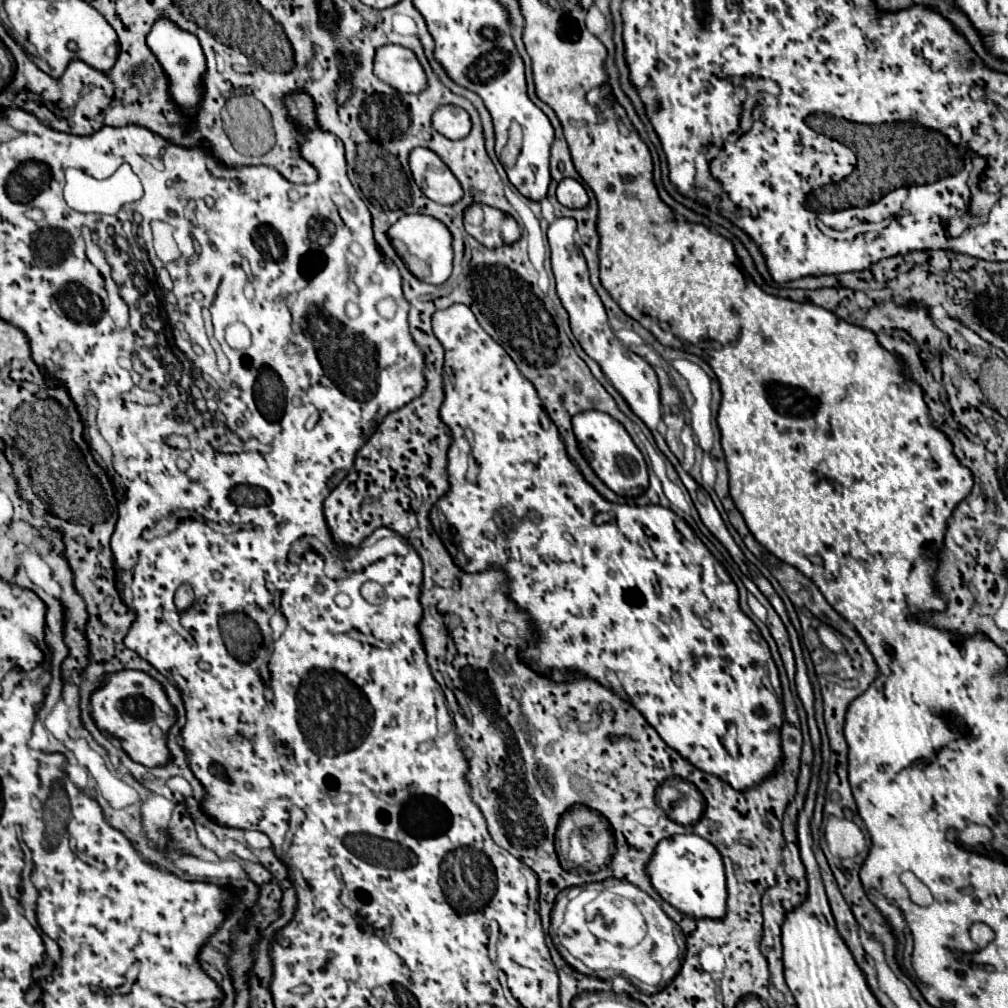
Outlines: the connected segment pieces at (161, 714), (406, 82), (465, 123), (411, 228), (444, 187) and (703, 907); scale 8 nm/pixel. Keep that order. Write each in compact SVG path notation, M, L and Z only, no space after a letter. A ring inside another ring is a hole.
M120 670L104 676L102 686L98 686L90 696L90 716L98 730L104 734L110 734L120 740L122 750L138 764L142 766L162 766L168 762L168 748L164 746L164 734L168 732L168 726L176 722L176 710L172 710L172 704L168 702L164 690L160 690L160 684L154 678L148 678L148 674L140 674L138 670Z
M382 46L374 52L374 74L398 92L422 92L426 76L416 56L402 46Z
M440 106L432 114L432 128L450 140L460 140L468 136L470 126L472 124L468 114L456 106Z
M406 214L398 218L388 228L386 234L396 254L402 258L408 270L419 280L440 285L450 277L453 269L453 239L450 230L440 220L432 216L424 216L424 214Z
M414 148L408 156L408 164L414 182L430 200L452 206L464 196L460 182L456 182L454 174L440 162L440 158L436 158L436 154L432 154L432 150Z
M696 834L674 835L660 840L654 848L652 858L646 864L646 874L654 890L682 914L700 920L722 920L726 916L726 874L720 862L718 850Z

